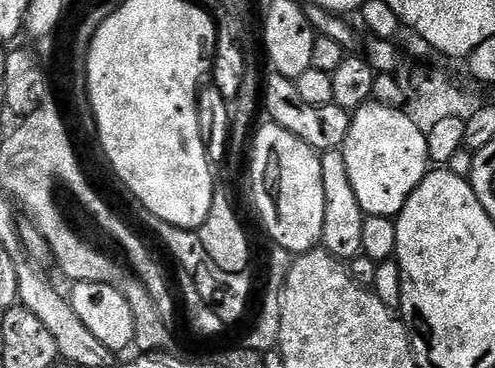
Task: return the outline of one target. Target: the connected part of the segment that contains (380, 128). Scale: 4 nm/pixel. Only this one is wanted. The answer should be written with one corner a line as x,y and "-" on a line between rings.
373,100
353,111
341,152
348,164
356,200
360,200
362,213
367,216
397,219
408,196
412,196
432,166
426,134
416,126
411,115
405,109

